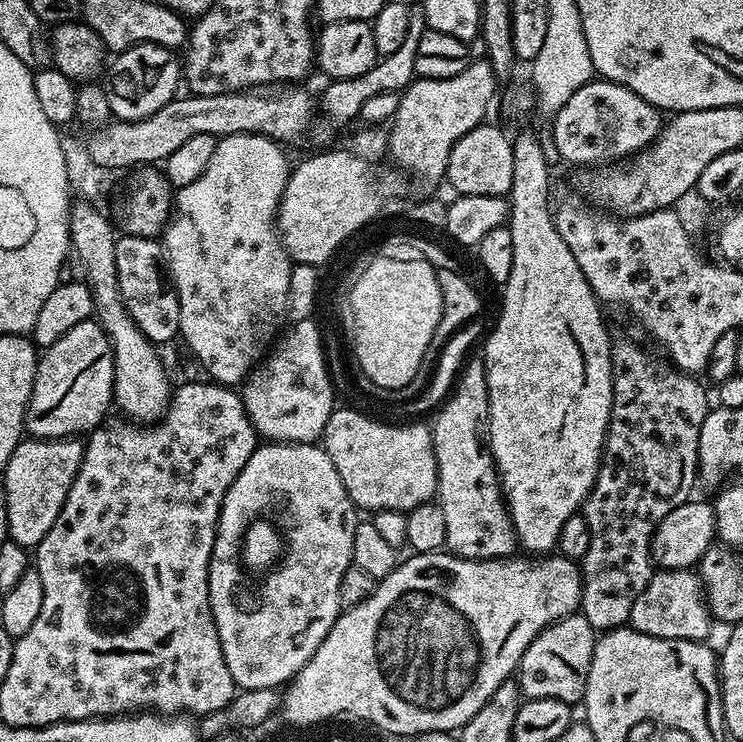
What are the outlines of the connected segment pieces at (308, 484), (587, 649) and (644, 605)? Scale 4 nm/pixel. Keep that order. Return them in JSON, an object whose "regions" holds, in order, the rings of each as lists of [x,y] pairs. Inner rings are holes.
{"regions":[[[[264,442],[256,447],[254,454],[242,466],[238,478],[226,490],[226,498],[220,504],[220,521],[216,527],[216,537],[212,547],[212,557],[208,567],[208,593],[210,606],[214,614],[214,622],[218,626],[218,638],[222,642],[222,654],[226,658],[226,666],[234,678],[237,689],[274,688],[287,685],[292,677],[306,666],[306,662],[322,646],[322,638],[330,634],[334,622],[340,617],[340,586],[348,568],[353,567],[352,547],[358,523],[357,509],[352,503],[350,494],[346,494],[346,486],[342,486],[342,478],[338,478],[338,470],[334,470],[334,462],[330,462],[327,452],[316,444],[281,444]]],[[[583,614],[564,616],[545,626],[538,638],[526,646],[526,654],[522,654],[520,659],[518,683],[521,693],[529,700],[558,698],[567,704],[579,705],[584,699],[586,678],[590,674],[597,639],[597,629],[586,622]]],[[[666,568],[657,571],[652,580],[638,594],[630,621],[637,632],[645,632],[667,640],[707,641],[714,621],[708,613],[708,601],[704,598],[704,585],[695,571],[687,568]]]]}

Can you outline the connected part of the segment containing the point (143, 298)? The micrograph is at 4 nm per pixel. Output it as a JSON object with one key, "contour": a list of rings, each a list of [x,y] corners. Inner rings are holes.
{"contour":[[[121,235],[116,241],[116,261],[118,262],[118,290],[138,330],[142,330],[142,334],[146,334],[146,338],[157,346],[163,346],[167,340],[177,339],[180,330],[180,300],[176,297],[176,289],[172,287],[168,275],[161,241],[150,236]]]}

